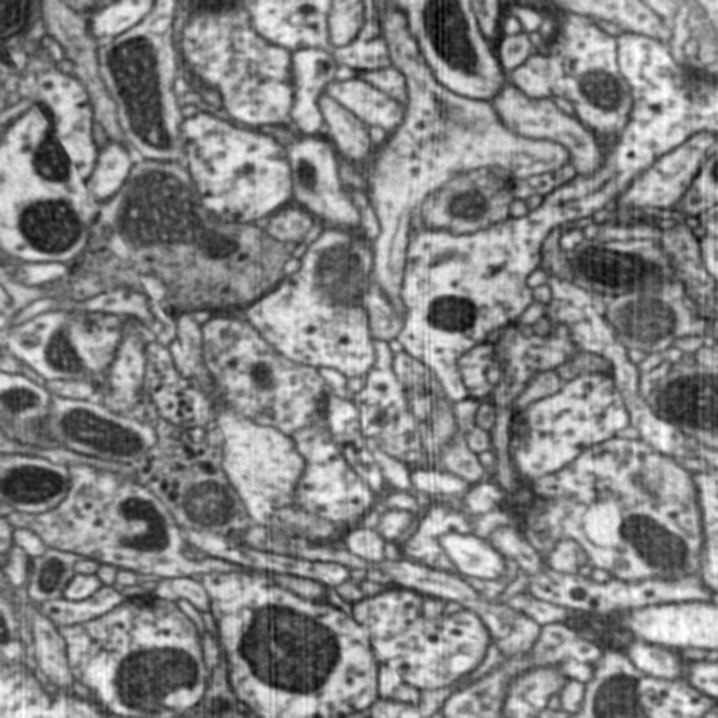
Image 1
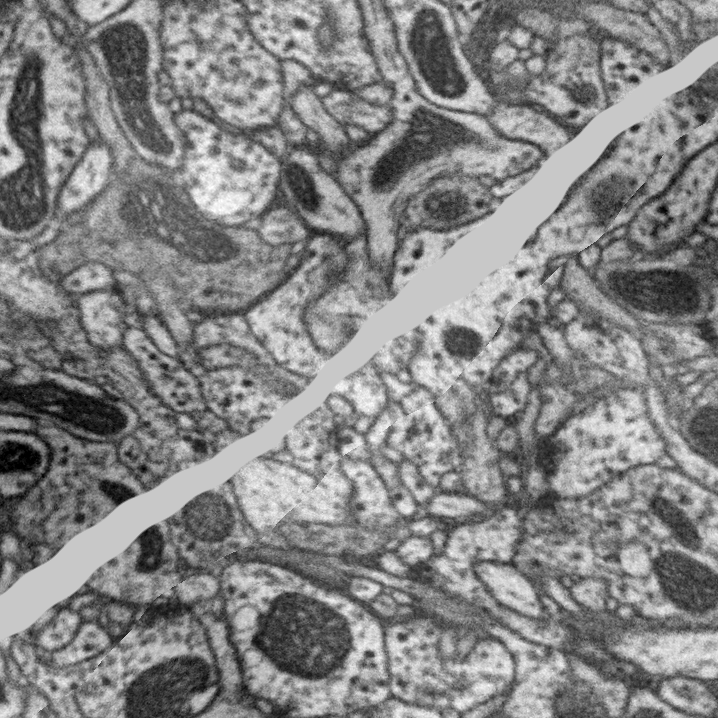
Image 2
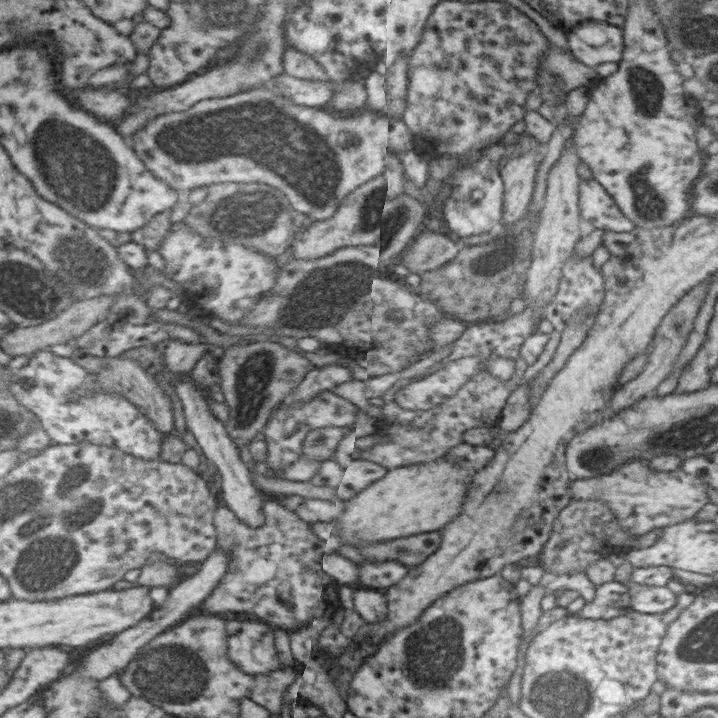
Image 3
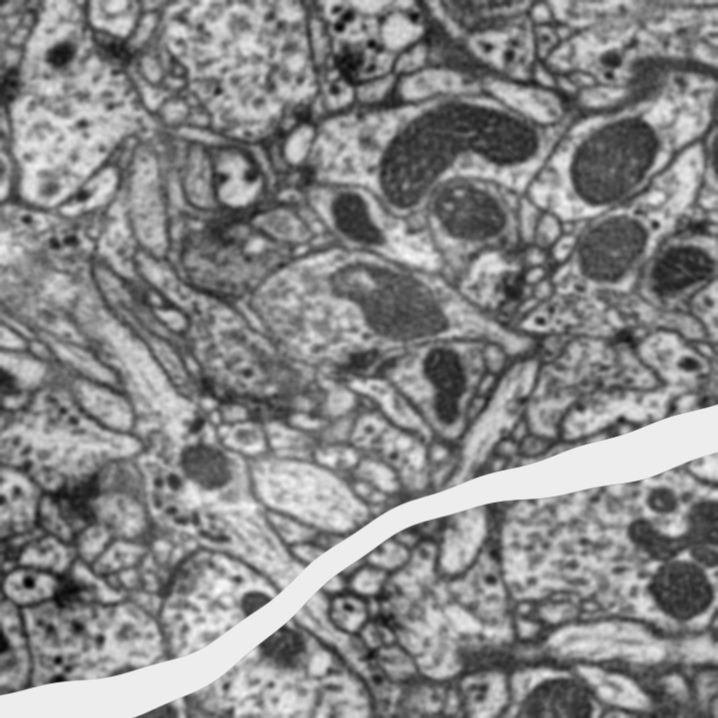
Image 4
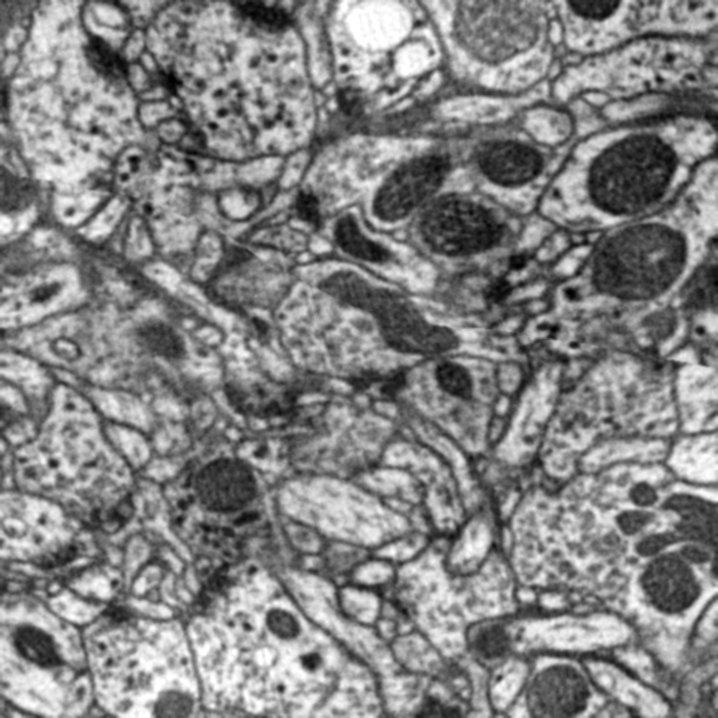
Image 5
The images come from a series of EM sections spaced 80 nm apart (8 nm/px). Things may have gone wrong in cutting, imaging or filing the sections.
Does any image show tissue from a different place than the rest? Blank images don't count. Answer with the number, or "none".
none

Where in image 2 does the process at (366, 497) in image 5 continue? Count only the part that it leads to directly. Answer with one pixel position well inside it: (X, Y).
(280, 502)

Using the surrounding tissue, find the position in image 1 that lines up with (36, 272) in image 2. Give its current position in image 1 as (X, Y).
(72, 291)

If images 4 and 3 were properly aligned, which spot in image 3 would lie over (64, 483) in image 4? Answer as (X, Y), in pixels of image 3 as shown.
(625, 527)

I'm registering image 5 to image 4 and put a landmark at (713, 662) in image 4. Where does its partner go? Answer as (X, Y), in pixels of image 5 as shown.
(701, 653)

